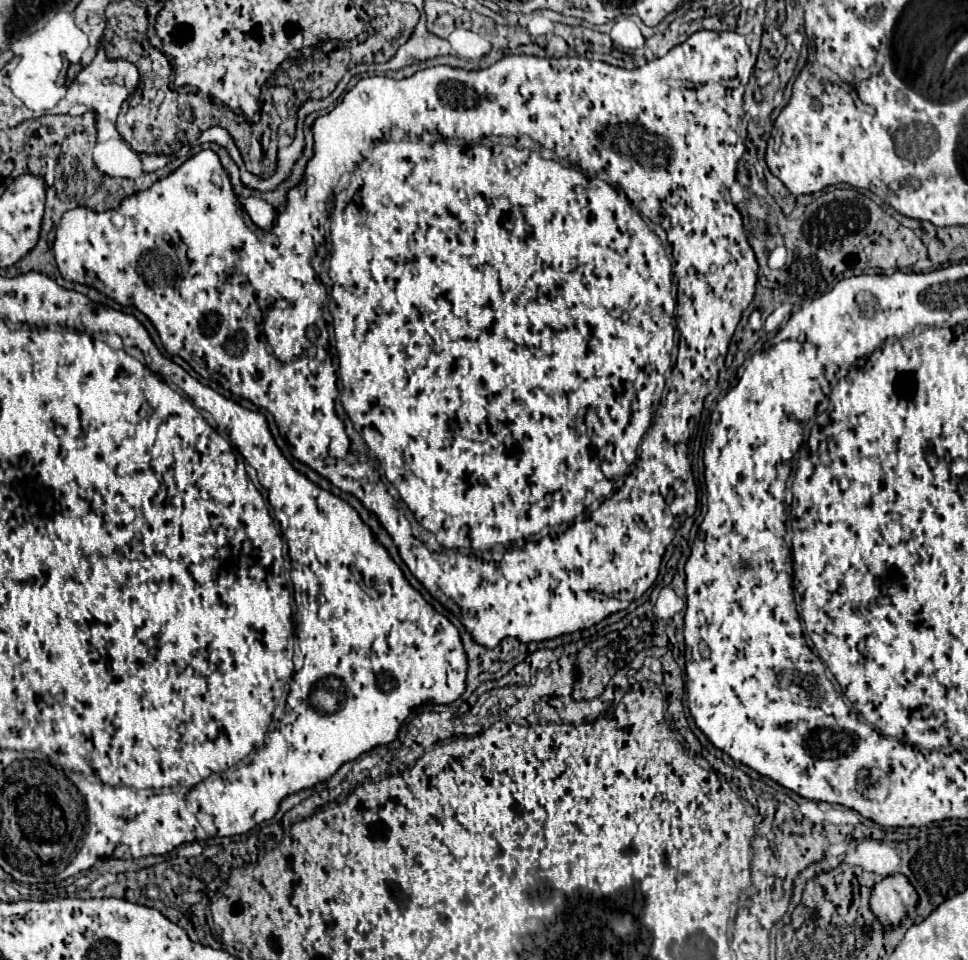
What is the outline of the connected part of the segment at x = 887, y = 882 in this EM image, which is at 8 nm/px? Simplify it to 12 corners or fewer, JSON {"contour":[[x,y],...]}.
{"contour":[[902,875],[872,889],[870,907],[880,923],[898,923],[916,891]]}

